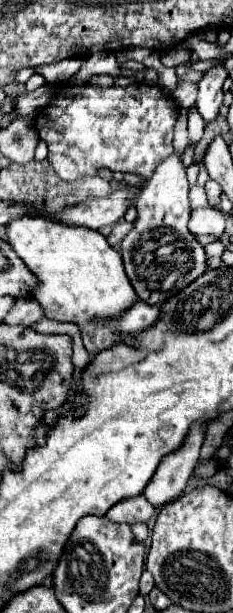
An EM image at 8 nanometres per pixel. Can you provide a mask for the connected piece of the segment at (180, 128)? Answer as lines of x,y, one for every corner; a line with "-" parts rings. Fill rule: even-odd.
180,109
180,115
174,125
174,149
182,151
188,147
188,131
186,131
186,111

